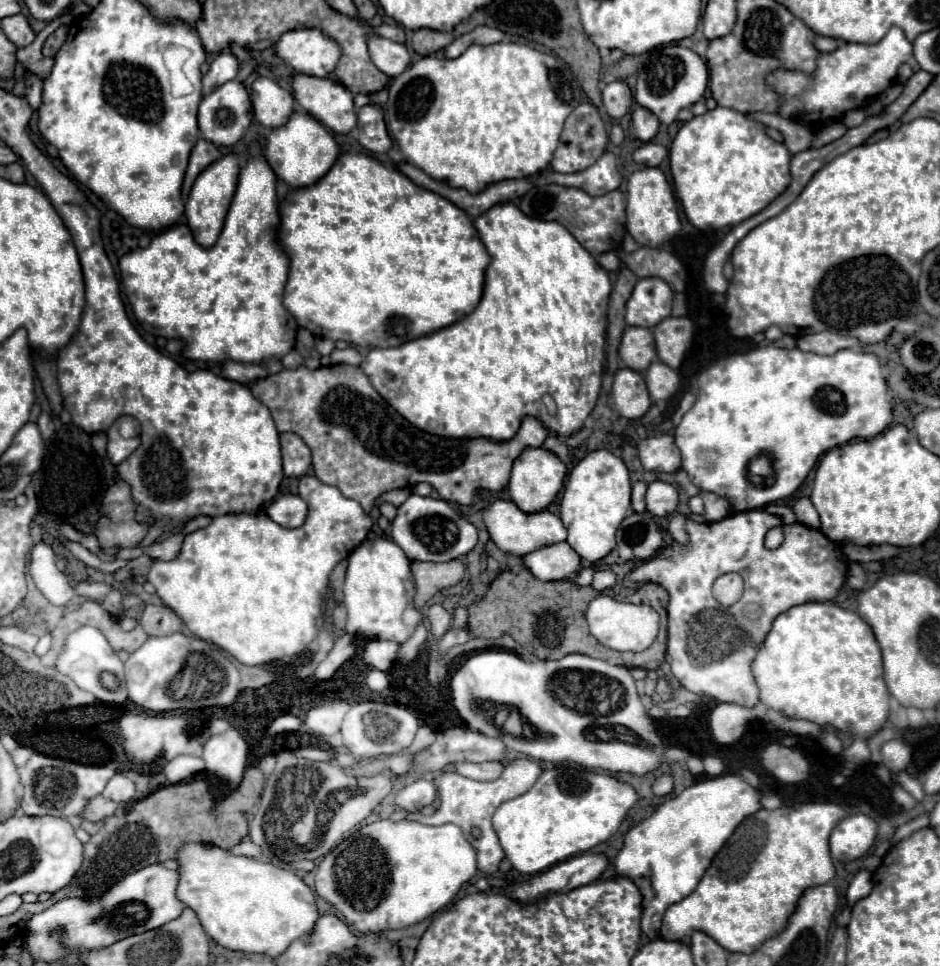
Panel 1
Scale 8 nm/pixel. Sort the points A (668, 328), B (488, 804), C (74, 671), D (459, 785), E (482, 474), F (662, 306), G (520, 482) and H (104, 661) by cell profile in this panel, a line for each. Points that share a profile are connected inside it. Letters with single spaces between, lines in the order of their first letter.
A
B D
C H
E
F
G

